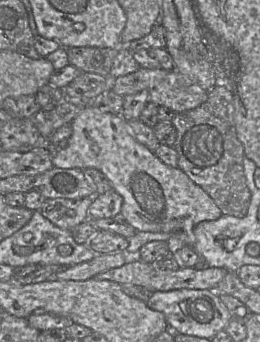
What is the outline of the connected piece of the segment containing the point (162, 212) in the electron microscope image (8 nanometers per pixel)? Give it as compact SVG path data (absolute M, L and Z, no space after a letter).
M88 104L73 119L72 135L68 145L59 151L53 151L52 163L56 168L100 170L111 182L113 190L123 198L120 214L126 223L136 232L163 232L172 235L170 240L174 252L175 246L193 246L194 227L202 221L214 221L221 217L222 212L213 199L195 184L179 167L164 164L154 152L142 145L132 135L128 122L121 115L102 112Z

